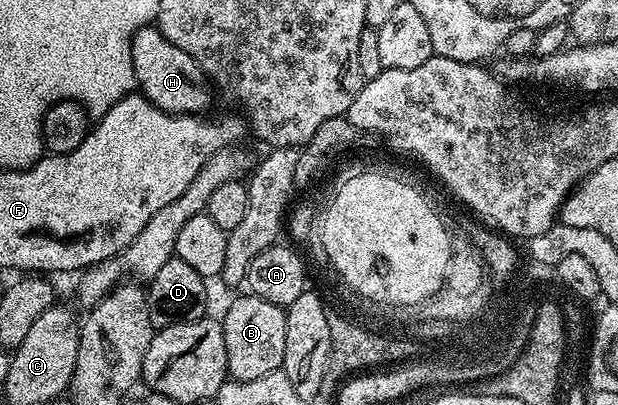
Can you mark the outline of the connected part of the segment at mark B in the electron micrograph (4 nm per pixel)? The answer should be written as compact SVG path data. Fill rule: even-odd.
M244 292L241 298L229 304L222 317L229 379L238 382L258 380L258 376L277 373L283 367L287 319L285 307L270 304L270 300L262 300L251 292Z

